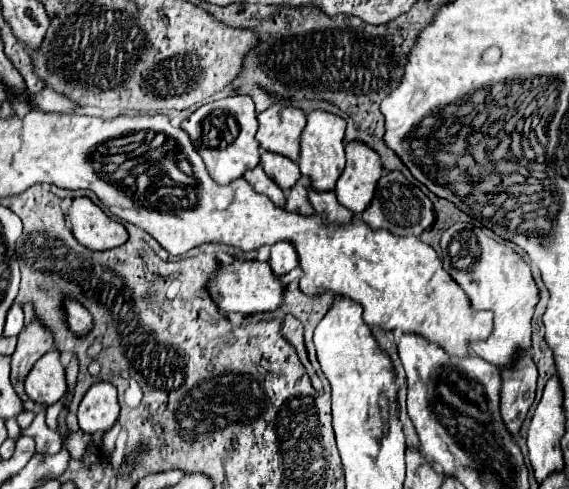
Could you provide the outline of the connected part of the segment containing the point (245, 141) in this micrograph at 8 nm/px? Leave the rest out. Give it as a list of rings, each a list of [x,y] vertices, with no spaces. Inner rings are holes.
[[[234,95],[206,103],[196,109],[188,119],[184,119],[180,127],[190,135],[196,151],[206,163],[208,173],[220,185],[228,185],[230,181],[242,177],[248,169],[260,163],[260,145],[254,137],[258,129],[258,119],[252,97]]]

